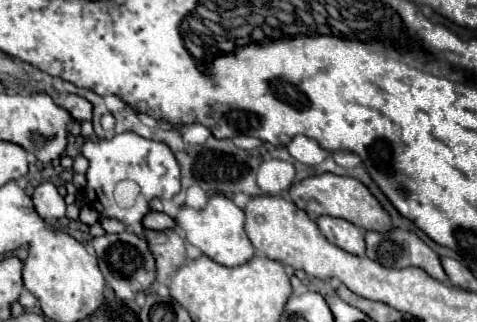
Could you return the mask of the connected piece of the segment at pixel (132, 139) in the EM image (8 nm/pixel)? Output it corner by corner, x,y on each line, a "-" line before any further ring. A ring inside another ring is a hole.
120,133
112,139
98,139
98,141
86,141
82,145
82,155
88,159
90,167
86,171
88,185
84,189
84,199
90,203
102,217
114,217
122,221
124,225
136,225
142,221
142,217
150,211
148,203
154,197
160,199
172,199
180,191
180,167
170,151
168,145
144,139
136,133
-
132,179
140,183
140,197
136,199
136,205
130,209
120,209
114,201
114,187
116,183

